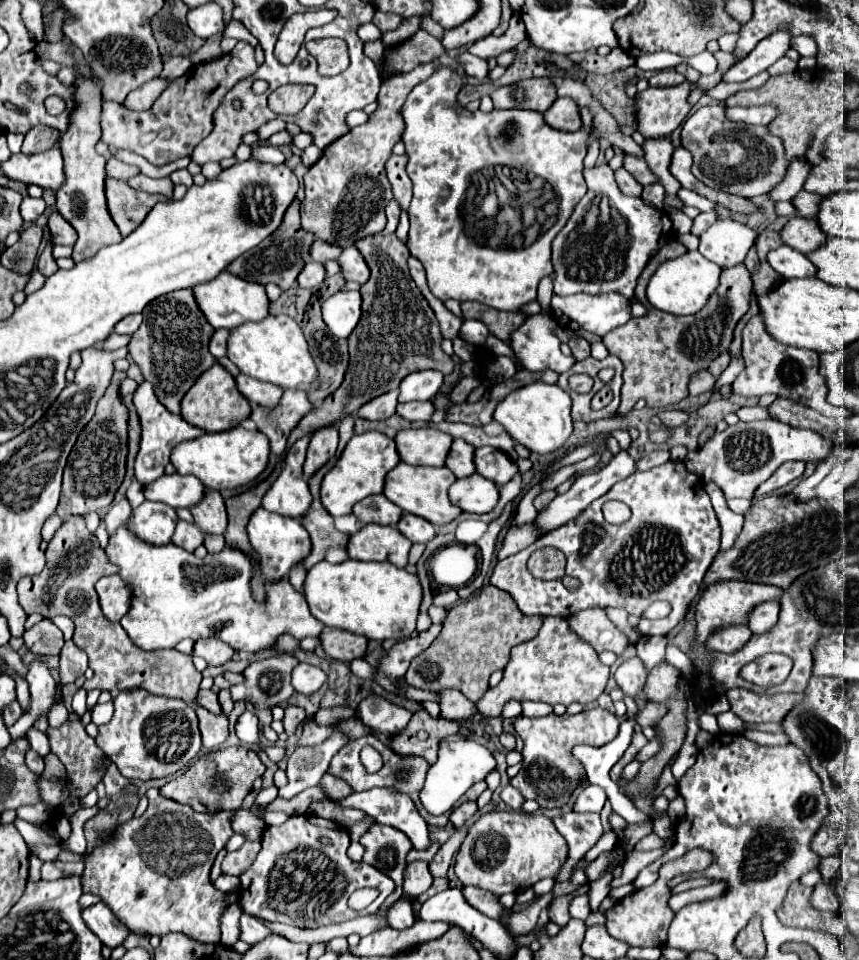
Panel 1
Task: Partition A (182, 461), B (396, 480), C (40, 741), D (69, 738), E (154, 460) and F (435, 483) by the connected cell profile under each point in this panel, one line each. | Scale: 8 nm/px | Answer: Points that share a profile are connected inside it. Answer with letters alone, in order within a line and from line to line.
A
B F
C
D
E

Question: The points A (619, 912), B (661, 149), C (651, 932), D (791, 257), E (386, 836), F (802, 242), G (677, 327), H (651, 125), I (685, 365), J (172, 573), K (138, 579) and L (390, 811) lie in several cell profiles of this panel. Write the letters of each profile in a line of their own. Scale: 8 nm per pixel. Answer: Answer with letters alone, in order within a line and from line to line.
A C
B
D
E
F
G I
H
J K
L

